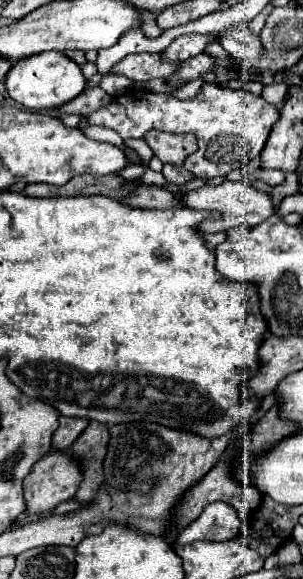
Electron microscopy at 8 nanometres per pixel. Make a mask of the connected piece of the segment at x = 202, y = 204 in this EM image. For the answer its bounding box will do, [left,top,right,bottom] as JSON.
[176,180,276,234]

